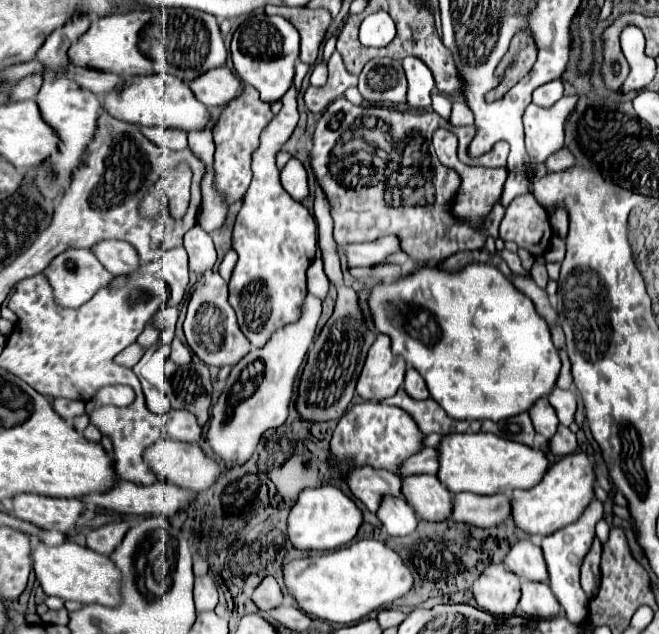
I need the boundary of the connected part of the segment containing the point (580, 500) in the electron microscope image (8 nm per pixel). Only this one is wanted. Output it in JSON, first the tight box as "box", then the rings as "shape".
{"box":[513,453,595,535],"shape":[[[571,453],[553,463],[539,485],[527,491],[513,491],[513,519],[519,529],[529,535],[551,535],[583,515],[595,499],[595,465],[587,453]]]}

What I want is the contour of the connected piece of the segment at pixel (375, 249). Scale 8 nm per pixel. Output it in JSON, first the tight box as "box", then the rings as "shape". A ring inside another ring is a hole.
{"box":[345,235,401,267],"shape":[[[387,235],[371,243],[351,243],[345,247],[345,255],[349,261],[349,267],[367,267],[367,265],[379,265],[387,257],[401,251],[401,241],[397,235]]]}

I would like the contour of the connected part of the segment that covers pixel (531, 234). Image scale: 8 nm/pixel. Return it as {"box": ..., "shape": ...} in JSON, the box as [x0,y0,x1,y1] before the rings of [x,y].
{"box":[501,193,553,257],"shape":[[[533,193],[517,196],[511,201],[501,221],[501,239],[515,241],[533,257],[541,257],[553,237],[549,213],[541,207]]]}

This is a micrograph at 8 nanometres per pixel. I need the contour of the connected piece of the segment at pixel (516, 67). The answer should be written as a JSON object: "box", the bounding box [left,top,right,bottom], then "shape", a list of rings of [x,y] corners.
{"box":[487,31,535,101],"shape":[[[521,31],[519,35],[515,35],[507,55],[501,59],[501,63],[495,69],[495,75],[503,77],[503,83],[499,83],[495,89],[487,93],[487,101],[501,99],[505,91],[509,91],[531,71],[533,63],[535,63],[535,43],[531,35],[527,35],[527,31]]]}

